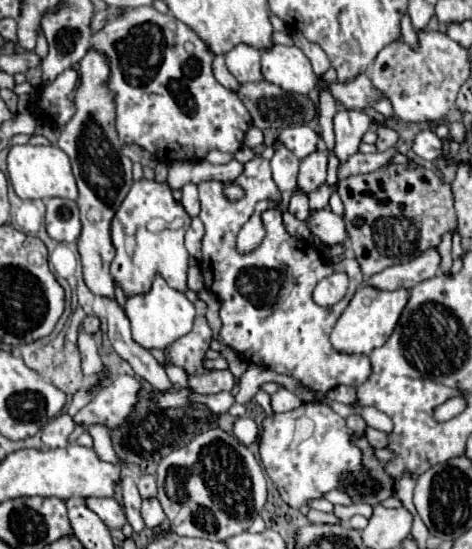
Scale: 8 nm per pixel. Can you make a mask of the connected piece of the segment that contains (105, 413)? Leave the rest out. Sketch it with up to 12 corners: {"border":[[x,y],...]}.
{"border":[[117,376],[81,408],[75,424],[119,426],[133,410],[139,380]]}

